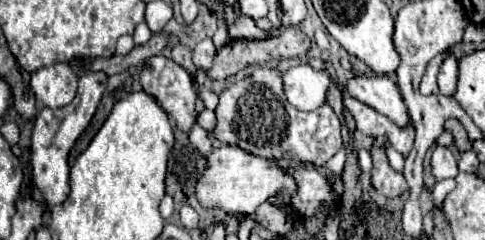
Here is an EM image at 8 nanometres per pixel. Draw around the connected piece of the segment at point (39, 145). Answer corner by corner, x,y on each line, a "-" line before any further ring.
83,72
79,76
79,88
73,102
57,110
43,108
35,120
33,138
31,138
31,172
33,172
35,186
41,190
49,208
65,202
65,198
69,196
69,164
67,164
69,150
73,148
79,134
91,122
95,108
105,90
107,90
105,72

